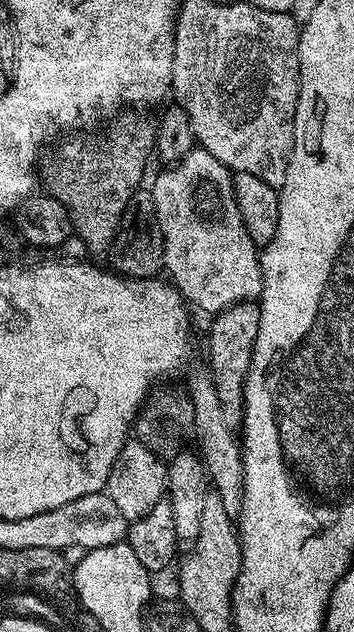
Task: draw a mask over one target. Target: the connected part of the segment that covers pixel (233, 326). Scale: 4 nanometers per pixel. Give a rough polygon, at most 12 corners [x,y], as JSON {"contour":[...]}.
{"contour":[[252,302],[215,313],[208,368],[226,422],[242,420],[258,338]]}

